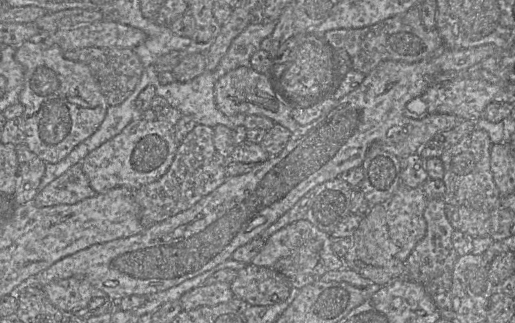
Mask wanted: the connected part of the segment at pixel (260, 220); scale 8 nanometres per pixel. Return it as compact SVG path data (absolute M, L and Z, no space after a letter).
M443 44L443 48L434 56L420 62L383 61L365 75L364 80L355 90L335 101L331 110L307 125L300 125L294 120L291 113L292 106L285 104L280 99L271 78L266 74L259 73L251 67L238 67L227 72L218 79L214 86L217 108L227 116L263 115L284 126L291 132L285 148L278 155L270 156L268 160L247 173L226 178L224 183L189 209L155 223L134 236L95 244L66 256L28 278L17 287L17 291L23 286L44 287L52 281L83 276L112 300L120 300L132 295L149 295L167 290L215 268L232 258L233 252L238 247L259 237L314 187L333 180L352 168L361 167L373 143L379 143L385 151L398 158L403 158L418 154L420 148L433 140L437 133L454 128L461 120L453 115L433 113L417 120L407 117L405 115L406 103L420 97L430 86L432 78L437 73L466 70L493 56L497 49L499 48L493 44L466 49L450 49Z

